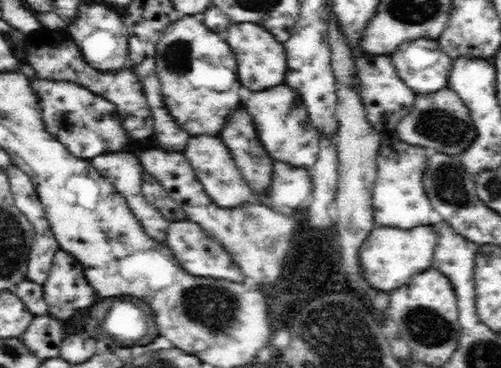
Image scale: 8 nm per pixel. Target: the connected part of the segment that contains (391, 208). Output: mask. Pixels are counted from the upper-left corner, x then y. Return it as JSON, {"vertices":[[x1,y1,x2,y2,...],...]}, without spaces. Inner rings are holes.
{"vertices":[[394,132,383,133,370,204,375,227,411,229,418,225,435,225,442,220,438,212,432,209,424,189,423,172,427,167,429,152,423,147,399,140]]}

